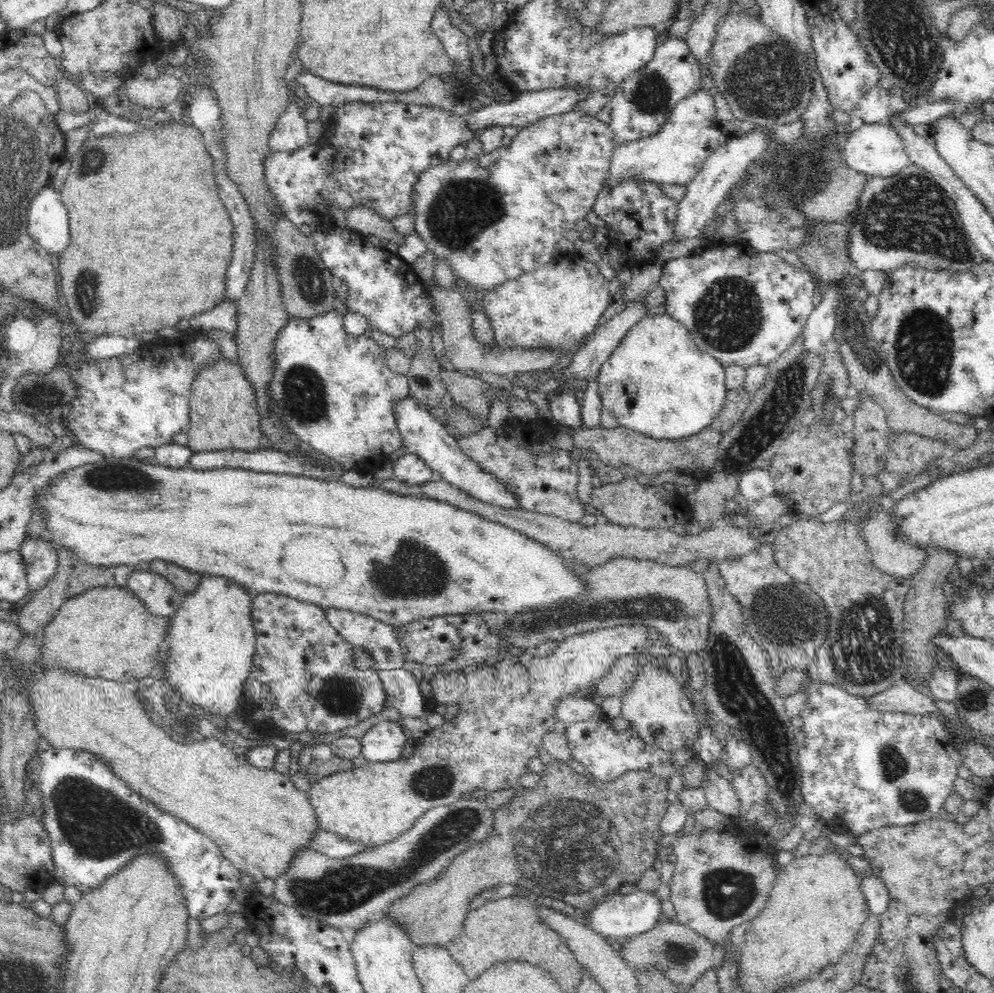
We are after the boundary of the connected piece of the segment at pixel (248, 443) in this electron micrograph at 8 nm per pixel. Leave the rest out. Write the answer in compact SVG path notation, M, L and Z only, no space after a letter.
M222 356L197 370L191 386L189 411L188 446L195 453L230 449L253 451L264 443L256 391L238 360L230 361Z

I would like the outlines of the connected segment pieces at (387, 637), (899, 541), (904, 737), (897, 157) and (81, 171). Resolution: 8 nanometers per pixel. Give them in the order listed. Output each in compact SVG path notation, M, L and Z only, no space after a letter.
M325 608L323 611L342 638L372 654L378 671L404 666L405 658L392 625L351 610Z
M892 510L880 513L862 521L862 535L866 540L872 563L884 574L913 577L927 560L926 550L910 545L897 534Z
M813 679L806 686L808 700L801 712L803 727L799 760L803 800L812 806L820 823L859 837L887 826L917 825L939 818L947 796L953 793L958 768L963 766L957 741L936 712L880 712L869 707L867 697Z
M890 122L864 123L842 144L842 159L848 168L856 172L873 177L888 178L898 174L905 166L911 163L905 150L904 142Z
M189 121L182 124L170 123L165 126L156 126L150 122L145 124L146 130L138 130L134 134L122 136L94 137L90 135L87 142L69 157L71 167L65 183L59 190L61 201L66 204L69 216L69 231L71 241L61 254L55 259L55 271L62 278L63 303L68 306L68 314L80 330L88 332L90 336L104 336L119 334L120 336L138 336L142 332L158 332L162 328L183 327L185 323L202 312L208 312L224 301L226 296L226 268L232 260L232 222L228 210L224 208L222 200L218 198L215 168L212 157L207 153L202 132Z

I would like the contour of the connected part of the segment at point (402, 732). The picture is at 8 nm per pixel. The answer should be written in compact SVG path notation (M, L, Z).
M380 720L359 738L361 754L372 763L400 760L408 738L408 731L400 723Z

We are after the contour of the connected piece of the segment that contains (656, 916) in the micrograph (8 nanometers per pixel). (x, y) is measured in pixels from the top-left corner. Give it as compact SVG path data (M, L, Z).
M640 891L632 894L607 894L602 902L596 903L585 917L585 922L607 940L624 940L649 931L660 919L664 919L661 899L655 892Z

